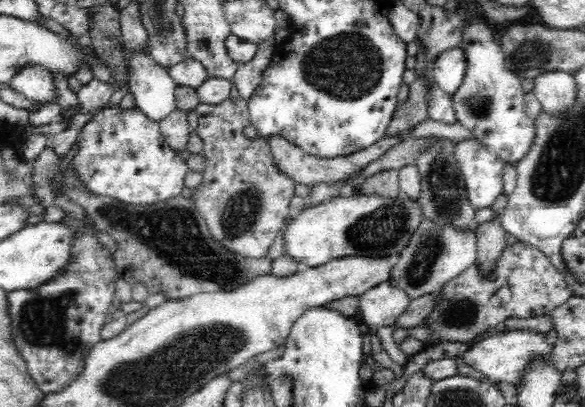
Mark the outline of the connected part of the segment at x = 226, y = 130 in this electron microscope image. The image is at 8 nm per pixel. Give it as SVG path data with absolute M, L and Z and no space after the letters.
M241 97L235 102L226 99L217 106L199 104L197 106L199 126L196 132L202 138L202 155L206 163L202 174L202 184L195 189L190 198L196 209L203 215L211 237L221 243L234 255L245 258L263 258L273 244L277 232L283 226L283 220L289 216L289 202L294 197L294 181L283 174L275 164L267 138L249 139L242 132L243 126L250 121L248 102Z

